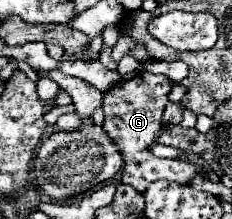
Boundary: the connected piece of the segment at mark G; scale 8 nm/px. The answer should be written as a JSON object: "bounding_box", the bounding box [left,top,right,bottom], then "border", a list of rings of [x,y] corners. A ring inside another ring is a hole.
{"bounding_box":[103,71,197,193],"border":[[[139,71],[133,79],[119,81],[117,85],[113,85],[103,99],[103,111],[105,111],[103,127],[107,135],[117,143],[125,159],[121,181],[135,187],[139,193],[143,193],[153,181],[159,179],[189,183],[197,173],[197,167],[193,163],[185,159],[161,159],[155,157],[149,149],[153,143],[157,143],[157,137],[163,131],[163,111],[165,111],[169,91],[171,85],[163,75]]]}

